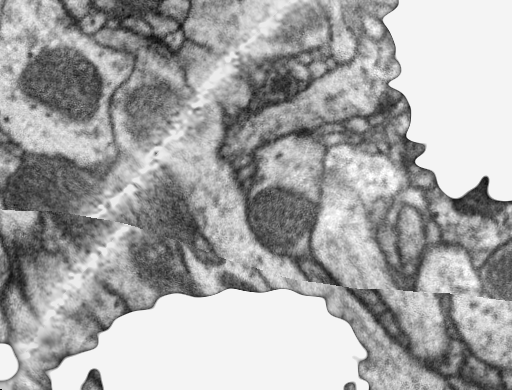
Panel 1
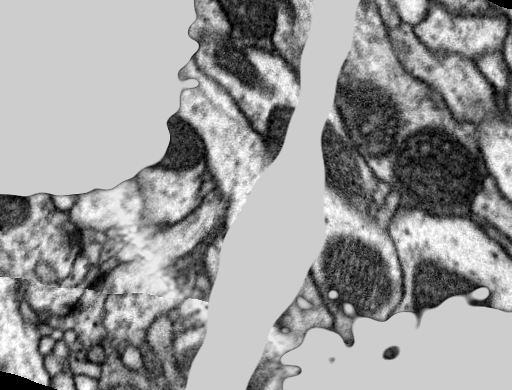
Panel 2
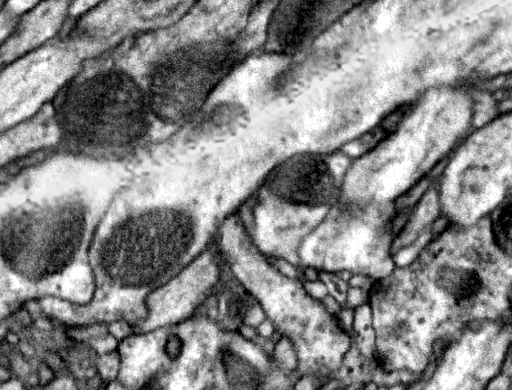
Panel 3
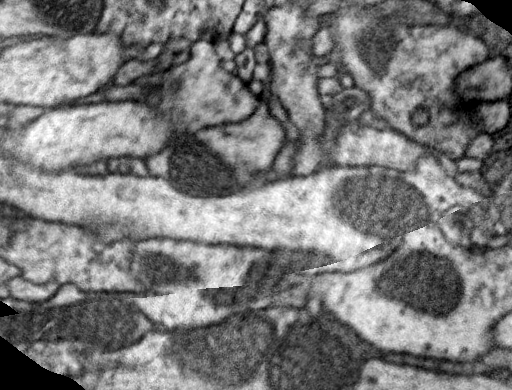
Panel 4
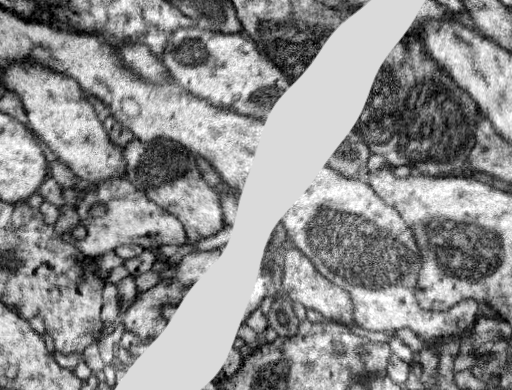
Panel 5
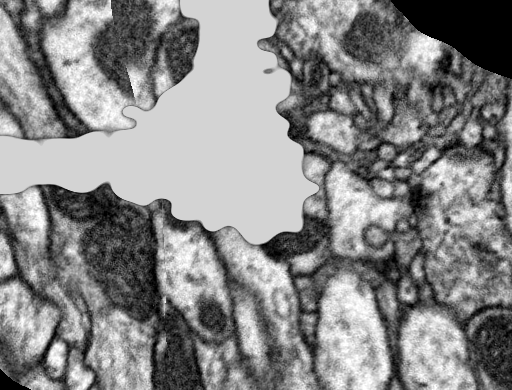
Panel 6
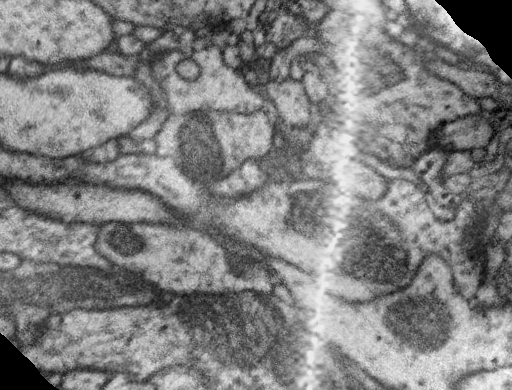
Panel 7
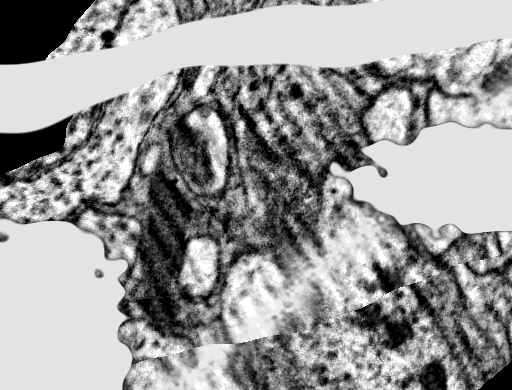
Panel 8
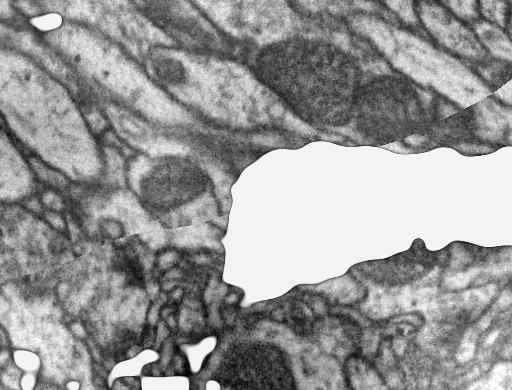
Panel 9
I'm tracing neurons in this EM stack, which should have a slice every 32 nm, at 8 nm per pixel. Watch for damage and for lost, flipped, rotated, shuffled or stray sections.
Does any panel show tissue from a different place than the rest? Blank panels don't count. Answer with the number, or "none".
8

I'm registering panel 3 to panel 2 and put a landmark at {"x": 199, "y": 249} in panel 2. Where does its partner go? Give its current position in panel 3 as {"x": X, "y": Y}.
{"x": 225, "y": 271}

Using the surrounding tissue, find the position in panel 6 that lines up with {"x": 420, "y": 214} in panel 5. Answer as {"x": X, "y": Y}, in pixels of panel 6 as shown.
{"x": 136, "y": 77}

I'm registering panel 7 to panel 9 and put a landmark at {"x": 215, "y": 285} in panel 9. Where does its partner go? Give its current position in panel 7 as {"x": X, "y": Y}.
{"x": 276, "y": 70}

